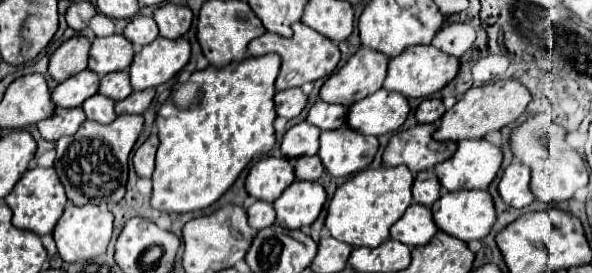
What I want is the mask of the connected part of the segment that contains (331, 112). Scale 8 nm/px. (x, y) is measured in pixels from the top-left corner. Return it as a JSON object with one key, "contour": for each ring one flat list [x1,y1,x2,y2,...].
{"contour":[[317,101,307,115,307,121,311,125,317,125,323,131,339,129,347,125,347,107,343,105,331,105,325,101]]}

